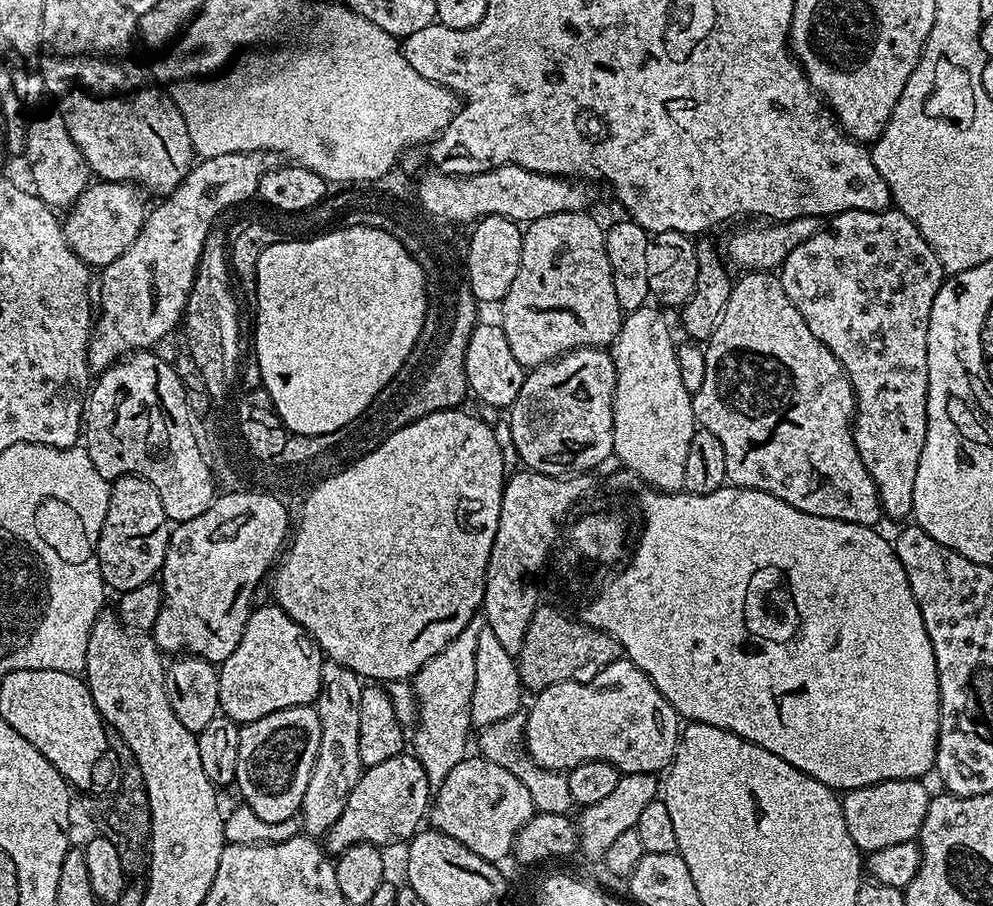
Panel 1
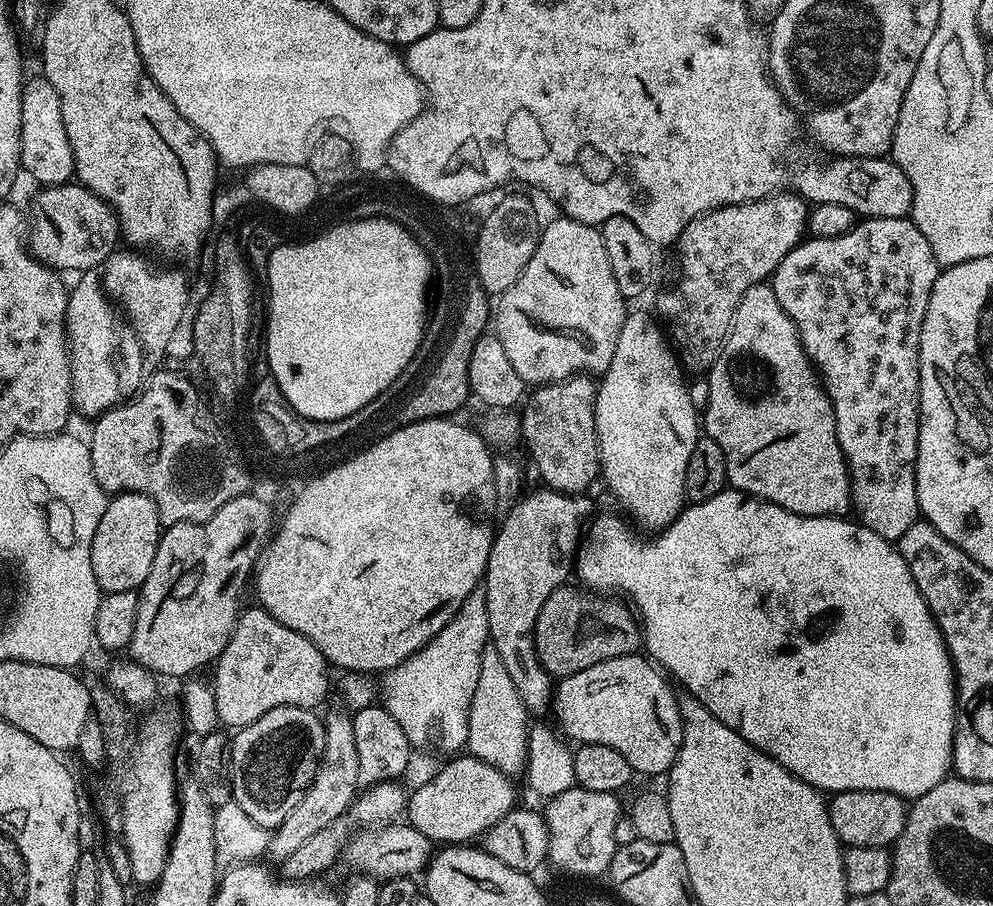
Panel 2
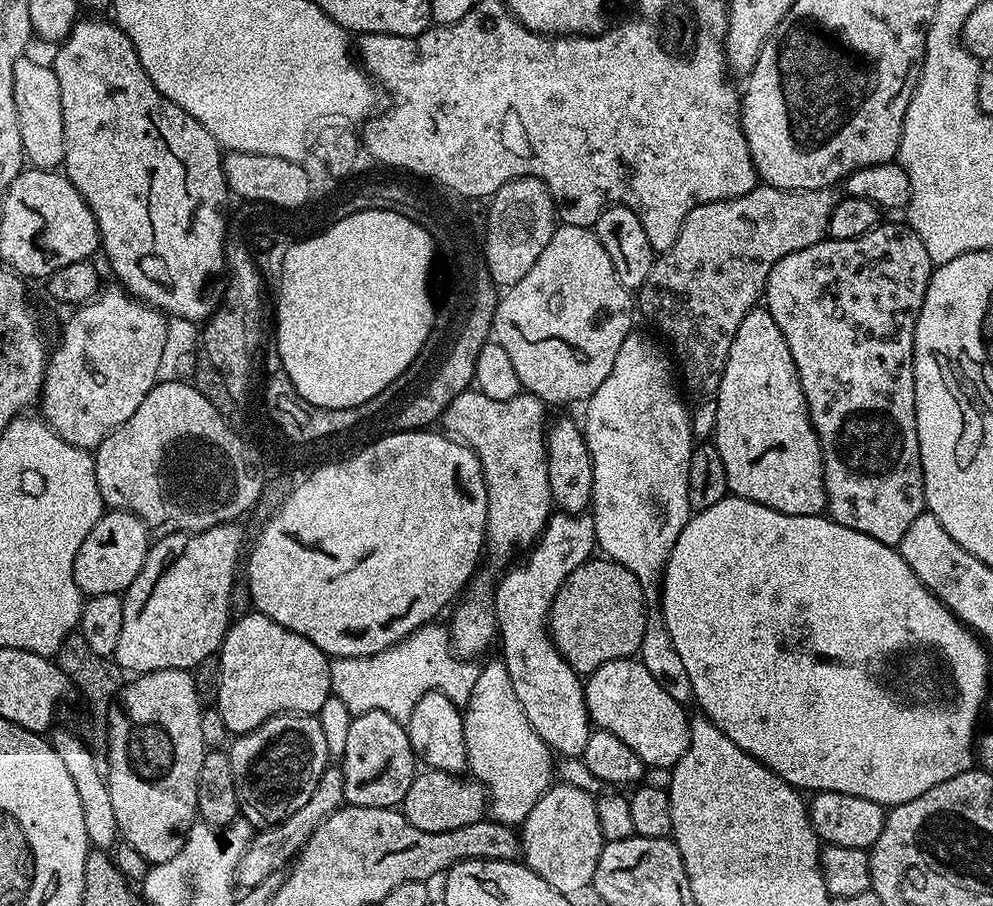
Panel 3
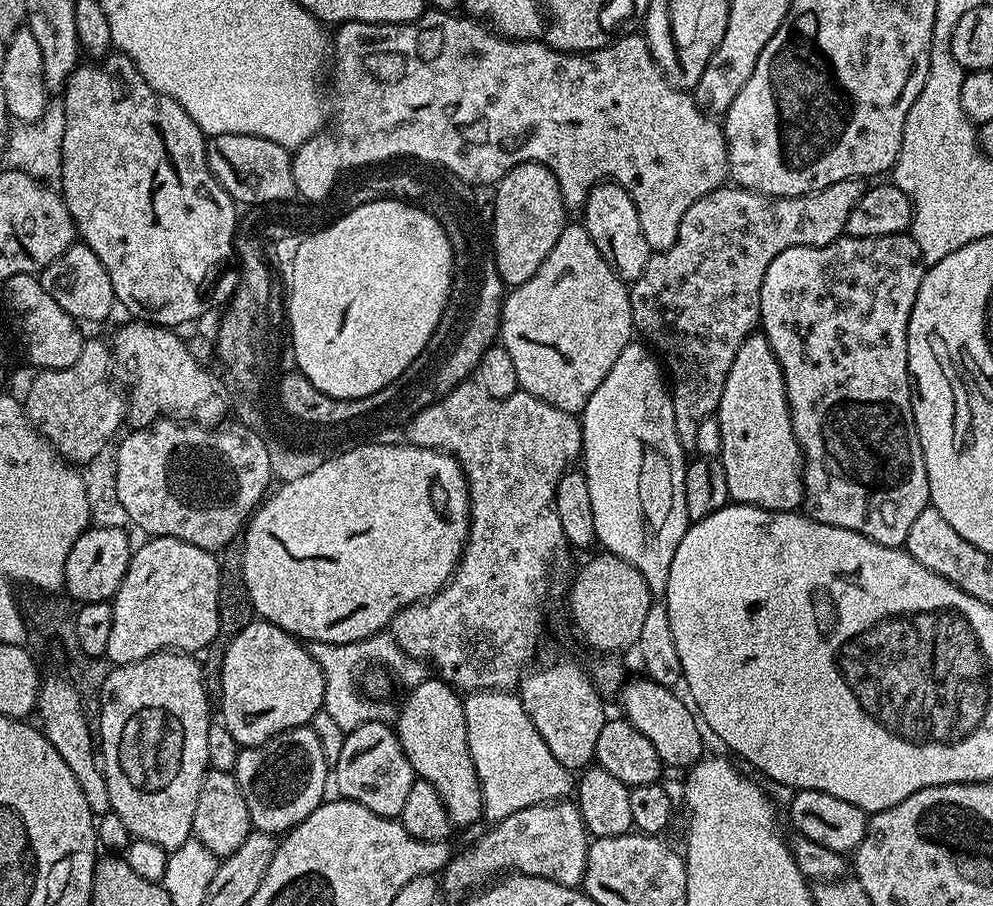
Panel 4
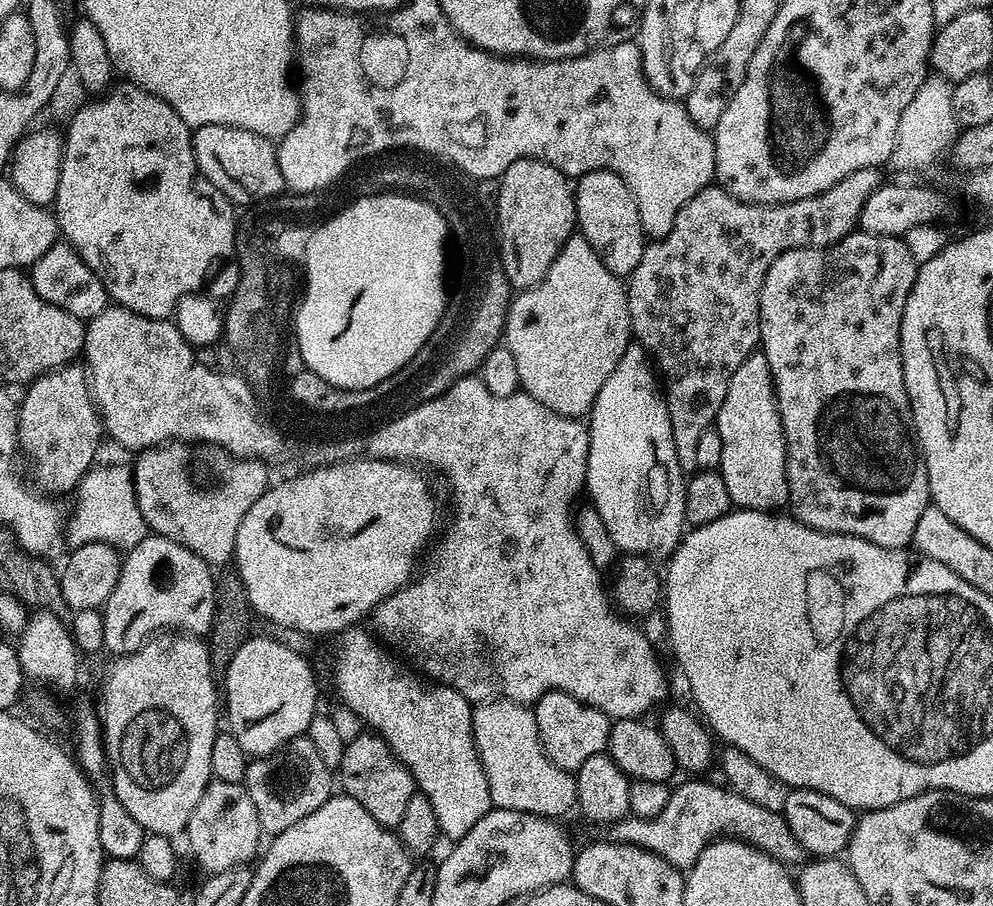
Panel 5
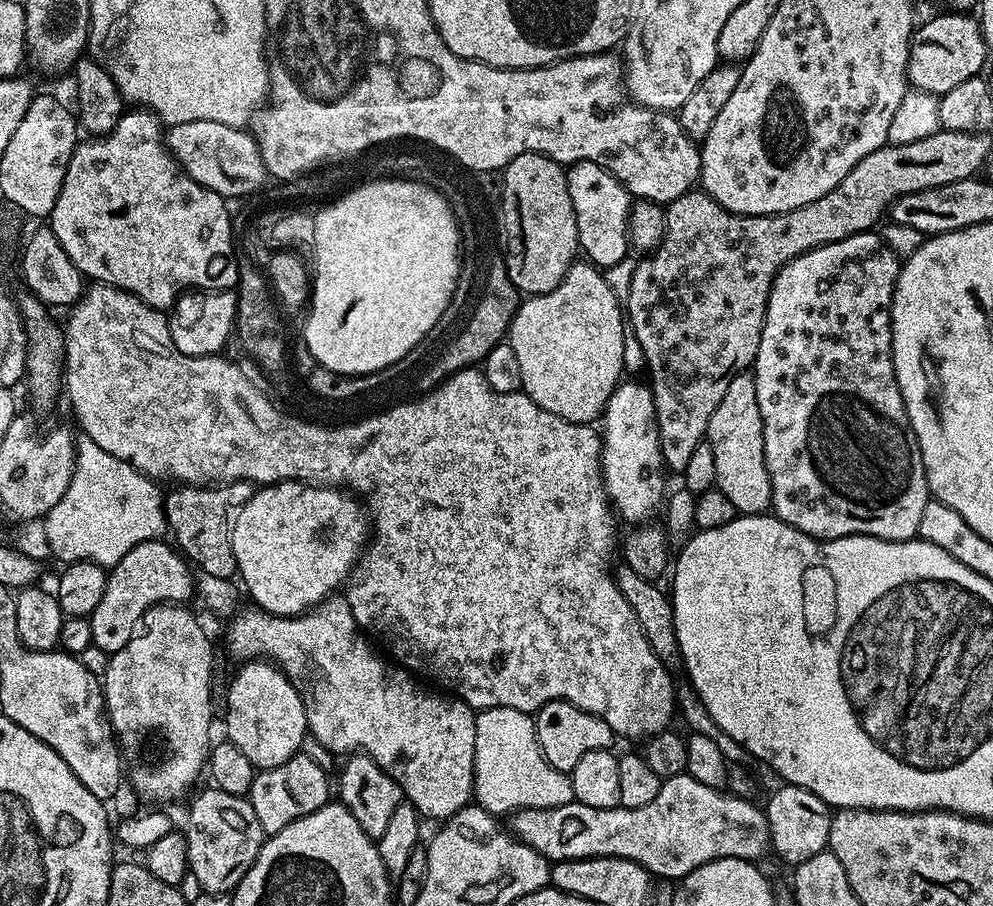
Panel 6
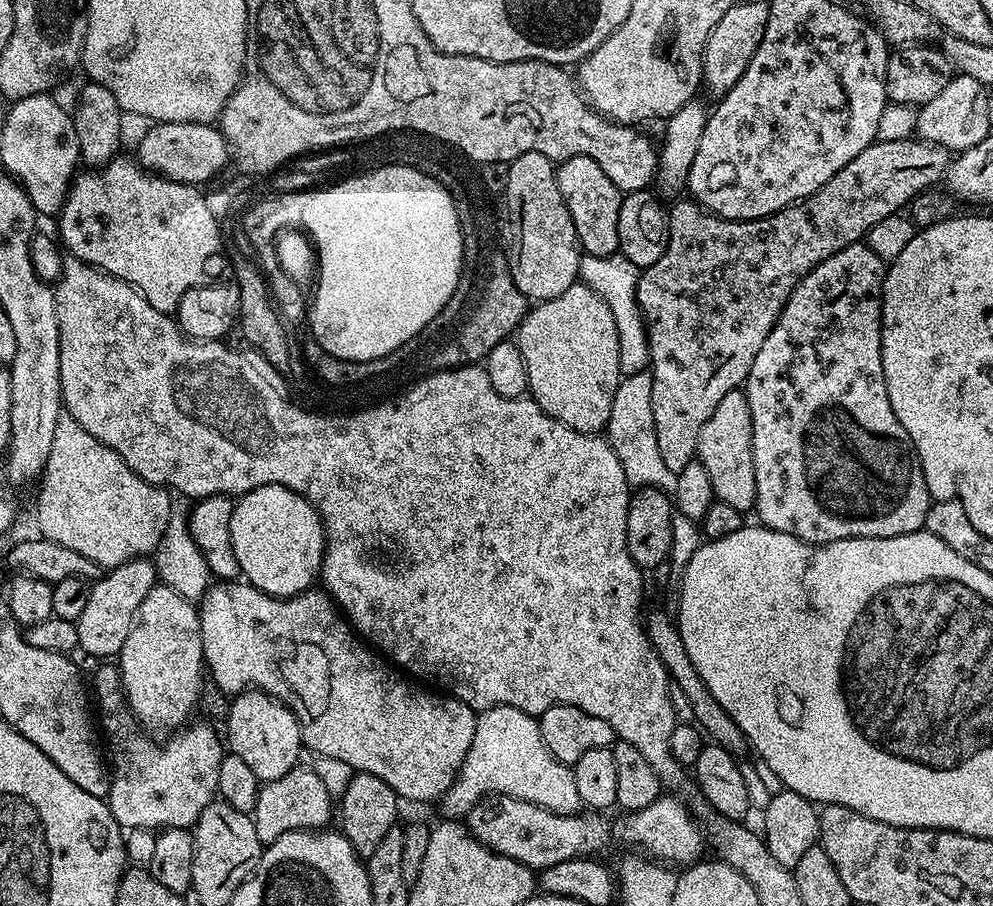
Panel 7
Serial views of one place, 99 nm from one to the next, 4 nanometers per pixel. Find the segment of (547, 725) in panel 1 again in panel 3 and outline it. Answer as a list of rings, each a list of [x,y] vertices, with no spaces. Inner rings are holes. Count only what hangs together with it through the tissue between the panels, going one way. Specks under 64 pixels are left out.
[[[639,659],[615,660],[598,666],[587,677],[584,686],[584,701],[588,707],[588,718],[597,729],[613,732],[649,768],[670,770],[686,754],[692,735],[688,729],[689,713],[685,705],[679,704],[646,670]]]

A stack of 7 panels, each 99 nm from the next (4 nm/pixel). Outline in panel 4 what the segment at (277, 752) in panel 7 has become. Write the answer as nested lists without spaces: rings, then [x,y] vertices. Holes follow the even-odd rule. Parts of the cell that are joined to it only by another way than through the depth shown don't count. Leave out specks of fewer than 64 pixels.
[[[253,619],[224,650],[222,694],[218,701],[220,712],[224,715],[221,716],[222,723],[243,747],[254,748],[257,744],[265,744],[286,730],[311,725],[314,714],[322,711],[324,706],[323,684],[323,674],[318,662],[311,657],[301,641],[266,620]]]

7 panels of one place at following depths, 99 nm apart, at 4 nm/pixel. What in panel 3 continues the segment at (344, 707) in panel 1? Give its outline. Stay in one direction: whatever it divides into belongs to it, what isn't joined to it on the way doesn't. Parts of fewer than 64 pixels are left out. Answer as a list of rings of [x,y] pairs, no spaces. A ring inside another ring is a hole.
[[[335,767],[325,768],[314,794],[310,794],[310,798],[306,801],[306,806],[302,806],[302,810],[290,814],[290,818],[286,818],[280,824],[274,824],[253,835],[250,846],[246,846],[246,854],[242,854],[236,867],[236,883],[241,889],[247,890],[258,886],[258,882],[270,878],[270,874],[280,872],[304,847],[306,841],[314,834],[314,830],[318,830],[322,821],[330,818],[330,814],[345,807],[344,774],[339,767]]]

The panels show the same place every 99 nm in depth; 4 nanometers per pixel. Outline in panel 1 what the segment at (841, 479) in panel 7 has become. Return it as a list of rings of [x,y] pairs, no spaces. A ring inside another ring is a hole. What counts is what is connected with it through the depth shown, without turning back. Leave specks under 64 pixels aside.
[[[850,210],[849,212],[839,212],[837,216],[831,217],[821,227],[814,238],[802,242],[802,246],[794,246],[790,254],[786,257],[778,275],[782,286],[786,290],[786,298],[798,306],[798,314],[806,318],[806,326],[810,326],[814,338],[822,342],[838,358],[838,362],[846,370],[850,378],[852,388],[856,392],[856,415],[852,418],[852,437],[854,446],[866,466],[870,470],[870,478],[874,478],[876,493],[880,495],[880,507],[883,515],[892,520],[900,520],[911,517],[912,503],[914,502],[914,478],[918,475],[918,458],[922,458],[922,446],[926,442],[926,402],[928,401],[928,355],[926,354],[926,334],[928,333],[928,323],[930,322],[930,306],[934,306],[934,298],[938,294],[941,284],[946,279],[944,268],[938,262],[936,251],[929,246],[926,238],[902,214],[899,210],[885,210],[883,212],[867,212],[866,210]]]

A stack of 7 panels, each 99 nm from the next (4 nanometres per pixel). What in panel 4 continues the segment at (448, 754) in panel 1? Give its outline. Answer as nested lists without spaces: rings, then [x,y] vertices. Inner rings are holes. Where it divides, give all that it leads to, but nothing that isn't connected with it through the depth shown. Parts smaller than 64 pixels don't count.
[[[386,630],[372,635],[367,640],[359,640],[356,643],[309,641],[306,647],[311,657],[318,662],[319,669],[322,670],[324,682],[323,711],[330,714],[330,718],[333,718],[345,734],[353,732],[358,726],[364,725],[366,721],[393,721],[398,714],[397,709],[394,706],[392,708],[386,703],[386,700],[371,700],[359,690],[358,672],[356,676],[356,670],[360,662],[377,664],[391,671],[397,670],[396,674],[399,680],[406,685],[406,688],[416,687],[428,676],[425,663],[408,656],[398,646],[397,640],[393,638],[392,634]]]

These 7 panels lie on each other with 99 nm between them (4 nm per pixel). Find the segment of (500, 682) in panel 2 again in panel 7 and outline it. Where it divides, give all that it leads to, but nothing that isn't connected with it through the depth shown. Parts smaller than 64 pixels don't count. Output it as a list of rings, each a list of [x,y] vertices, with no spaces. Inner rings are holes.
[[[505,704],[483,709],[477,715],[474,742],[455,782],[442,797],[443,815],[448,818],[467,817],[469,810],[483,796],[490,796],[493,792],[534,802],[563,816],[579,813],[582,808],[571,767],[561,764],[554,754],[550,754],[546,742],[542,742],[537,717]]]

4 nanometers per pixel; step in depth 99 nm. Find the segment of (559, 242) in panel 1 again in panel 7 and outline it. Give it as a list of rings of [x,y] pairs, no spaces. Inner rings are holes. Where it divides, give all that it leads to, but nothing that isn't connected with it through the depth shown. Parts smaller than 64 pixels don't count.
[[[574,283],[570,290],[558,294],[558,298],[539,301],[516,329],[514,339],[522,350],[522,362],[526,362],[530,399],[546,414],[555,416],[574,430],[603,433],[608,427],[615,392],[622,379],[618,362],[618,326],[614,326],[614,314],[610,314],[610,306],[606,306],[603,298],[588,284]]]

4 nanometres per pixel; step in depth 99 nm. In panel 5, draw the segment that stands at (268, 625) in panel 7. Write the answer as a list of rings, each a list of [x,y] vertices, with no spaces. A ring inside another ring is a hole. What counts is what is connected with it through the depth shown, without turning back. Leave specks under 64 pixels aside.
[[[353,626],[339,633],[338,636],[340,645],[336,648],[336,692],[340,695],[339,703],[350,709],[371,731],[383,738],[390,746],[392,755],[398,757],[407,766],[418,791],[426,798],[430,798],[430,807],[434,809],[434,818],[440,827],[440,836],[448,839],[448,842],[461,840],[470,830],[470,826],[474,826],[478,818],[485,816],[494,807],[490,798],[488,779],[472,733],[473,705],[458,690],[445,688],[439,682],[433,684],[425,682],[419,675],[411,676],[395,655],[385,651],[362,629],[363,627]]]

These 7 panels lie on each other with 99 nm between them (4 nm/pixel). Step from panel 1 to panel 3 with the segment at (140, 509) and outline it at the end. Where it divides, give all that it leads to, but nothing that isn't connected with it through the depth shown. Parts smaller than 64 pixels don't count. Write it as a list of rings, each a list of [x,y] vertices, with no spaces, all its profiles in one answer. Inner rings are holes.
[[[108,510],[100,517],[100,521],[86,534],[86,542],[76,555],[74,562],[74,578],[85,597],[102,594],[123,594],[138,578],[138,570],[146,562],[146,554],[150,547],[150,529],[132,512]]]

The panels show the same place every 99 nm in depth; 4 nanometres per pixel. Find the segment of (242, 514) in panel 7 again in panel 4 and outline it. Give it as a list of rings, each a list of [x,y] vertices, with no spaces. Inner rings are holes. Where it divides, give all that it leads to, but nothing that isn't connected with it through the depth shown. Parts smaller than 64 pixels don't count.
[[[390,446],[363,447],[361,452],[346,454],[340,460],[324,462],[322,466],[302,477],[285,480],[280,487],[282,488],[276,493],[273,491],[252,513],[242,533],[244,577],[255,615],[278,626],[283,632],[290,633],[301,642],[356,643],[385,631],[403,608],[436,595],[447,584],[456,571],[460,555],[464,553],[464,546],[468,542],[467,475],[453,456],[434,448],[416,452],[414,446],[401,446],[399,450]]]

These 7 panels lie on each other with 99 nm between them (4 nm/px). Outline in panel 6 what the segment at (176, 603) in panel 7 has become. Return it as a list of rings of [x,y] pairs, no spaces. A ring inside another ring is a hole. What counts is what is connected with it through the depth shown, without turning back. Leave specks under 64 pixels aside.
[[[178,603],[155,604],[153,608],[148,608],[146,614],[142,614],[142,618],[138,618],[138,626],[134,626],[134,634],[130,638],[130,642],[126,642],[126,646],[122,646],[122,650],[113,652],[107,657],[108,669],[102,672],[106,715],[109,722],[112,723],[113,733],[120,745],[123,759],[126,761],[127,783],[134,789],[141,801],[178,799],[199,778],[200,772],[202,776],[208,763],[208,754],[210,751],[208,731],[212,728],[212,715],[214,715],[212,706],[212,670],[214,667],[214,661],[212,661],[212,644],[208,641],[208,636],[204,633],[203,626],[196,621],[195,614],[190,609],[184,607],[188,606]]]

